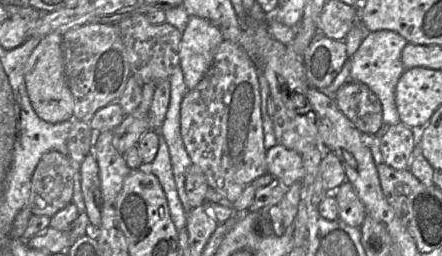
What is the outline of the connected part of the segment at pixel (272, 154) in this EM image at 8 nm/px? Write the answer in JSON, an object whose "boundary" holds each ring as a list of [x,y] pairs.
{"boundary":[[[275,145],[266,151],[267,172],[278,178],[285,187],[302,182],[305,168],[301,155],[283,145]]]}

